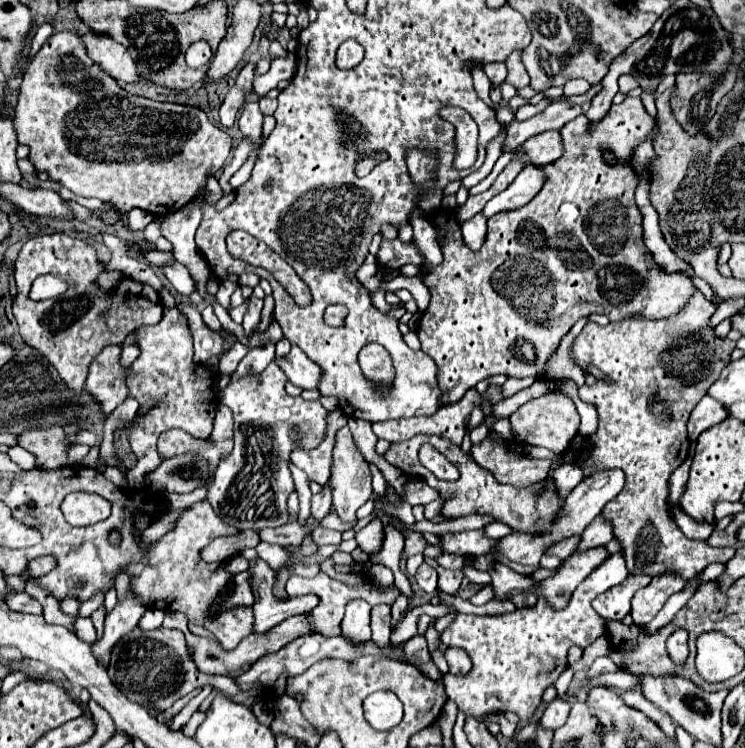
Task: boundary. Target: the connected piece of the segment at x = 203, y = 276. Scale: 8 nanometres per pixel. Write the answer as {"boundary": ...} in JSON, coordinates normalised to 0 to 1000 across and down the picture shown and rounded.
{"boundary":[[[264,281],[251,283],[251,286],[246,286],[246,283],[232,286],[230,291],[221,294],[219,316],[227,318],[227,324],[232,326],[232,332],[235,332],[235,340],[232,340],[235,348],[243,350],[243,353],[248,353],[248,358],[254,361],[256,372],[262,374],[264,388],[272,396],[272,401],[278,401],[286,409],[286,414],[289,414],[291,425],[297,428],[297,433],[310,439],[313,428],[307,425],[305,414],[297,412],[297,406],[291,404],[291,398],[283,396],[283,393],[278,393],[278,388],[275,388],[275,380],[281,374],[281,353],[275,353],[272,340],[267,340],[267,334],[262,329],[262,321],[259,321],[262,318],[262,307],[264,307],[267,294],[270,294],[267,289],[270,286]]]}

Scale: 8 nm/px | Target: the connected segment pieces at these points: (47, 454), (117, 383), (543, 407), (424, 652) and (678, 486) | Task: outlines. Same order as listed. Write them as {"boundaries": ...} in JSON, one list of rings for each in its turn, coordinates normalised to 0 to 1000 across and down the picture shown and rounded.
{"boundaries":[[[[68,570],[63,575],[39,575],[26,583],[26,596],[50,610],[50,626],[71,628],[90,620],[87,578],[82,570]]],[[[144,463],[119,489],[114,519],[138,540],[138,551],[149,553],[170,532],[170,495],[160,489],[162,463]]],[[[753,521],[734,524],[732,529],[715,532],[707,540],[697,543],[683,556],[683,564],[686,564],[689,586],[694,591],[702,591],[702,594],[710,594],[710,596],[740,599],[745,607],[761,604],[761,599],[766,599],[772,580],[777,575],[777,553],[772,548],[772,537],[761,527],[756,527]]],[[[554,850],[552,856],[541,858],[538,866],[541,866],[546,882],[549,882],[552,888],[557,888],[557,890],[565,890],[565,888],[576,888],[576,885],[579,885],[570,850]]],[[[922,611],[922,614],[903,631],[901,642],[898,642],[898,652],[901,652],[901,674],[911,674],[911,666],[917,663],[919,658],[919,650],[922,650],[922,642],[925,642],[925,630],[929,620],[929,612]]]]}

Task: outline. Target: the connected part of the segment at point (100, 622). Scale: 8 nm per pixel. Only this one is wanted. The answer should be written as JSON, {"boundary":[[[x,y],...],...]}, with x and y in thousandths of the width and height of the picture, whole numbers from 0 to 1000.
{"boundary":[[[140,809],[133,811],[123,822],[122,829],[125,832],[125,836],[128,837],[129,845],[130,845],[130,856],[136,853],[140,840],[140,829],[142,825],[142,816]]]}

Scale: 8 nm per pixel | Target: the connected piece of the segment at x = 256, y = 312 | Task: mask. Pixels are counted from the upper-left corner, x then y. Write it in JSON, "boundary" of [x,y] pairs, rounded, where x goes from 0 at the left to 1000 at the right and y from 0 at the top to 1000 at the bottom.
{"boundary":[[[334,398],[334,412],[332,412],[332,420],[326,425],[326,441],[332,449],[337,449],[348,430],[350,430],[350,414],[353,414],[353,401],[345,401],[345,398]]]}

